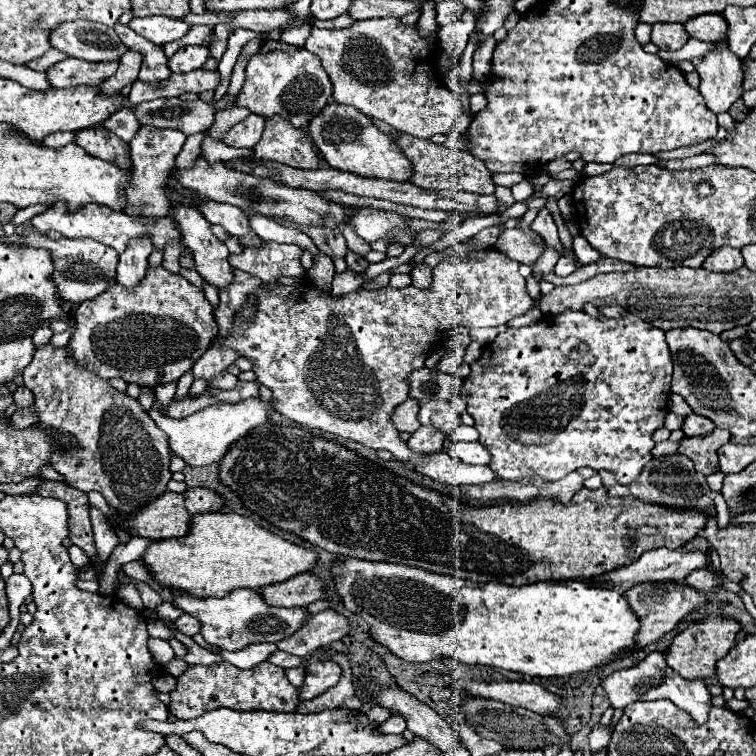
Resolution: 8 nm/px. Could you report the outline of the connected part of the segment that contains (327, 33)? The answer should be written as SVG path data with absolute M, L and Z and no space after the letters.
M365 19L357 21L353 27L347 29L317 29L313 27L305 47L315 53L331 83L333 83L333 99L337 103L351 105L365 113L371 119L379 119L389 123L393 129L409 133L413 137L433 137L437 133L447 133L463 113L459 99L439 83L437 71L435 71L435 55L437 55L437 43L431 43L427 39L421 39L415 27L401 25L399 19Z

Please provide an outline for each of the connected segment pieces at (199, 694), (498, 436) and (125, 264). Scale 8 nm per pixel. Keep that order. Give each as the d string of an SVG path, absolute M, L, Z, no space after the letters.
M227 661L213 665L189 665L183 675L177 677L177 687L169 693L171 715L179 719L195 719L207 711L229 707L237 711L271 709L271 711L295 711L299 705L299 689L289 683L285 669L263 661L253 669L239 669Z
M566 311L554 316L545 315L533 325L521 329L507 329L505 333L499 333L493 343L483 347L481 357L471 363L471 373L463 383L463 393L467 399L467 413L475 419L475 429L479 431L479 443L485 445L487 451L493 455L489 467L501 479L513 481L523 477L543 477L549 481L557 481L559 477L565 477L577 467L591 467L595 471L599 469L611 471L619 481L619 485L631 485L631 481L635 481L635 477L639 477L639 473L643 471L643 465L651 461L651 449L655 447L653 433L665 423L671 395L671 373L673 373L673 361L663 329L645 323L633 313L623 315L619 319L607 319L607 317L595 319L582 311Z
M147 237L143 239L133 239L127 245L127 251L119 257L117 265L117 283L123 285L125 289L131 289L143 281L147 273L147 257L151 255L153 247Z

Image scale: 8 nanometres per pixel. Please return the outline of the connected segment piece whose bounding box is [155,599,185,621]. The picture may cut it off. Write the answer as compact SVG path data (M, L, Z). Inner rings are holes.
M165 599L165 601L163 601L163 605L155 609L155 613L157 613L157 615L161 615L163 619L167 619L167 621L175 621L175 619L179 619L185 611L183 611L183 609L179 609L171 599Z

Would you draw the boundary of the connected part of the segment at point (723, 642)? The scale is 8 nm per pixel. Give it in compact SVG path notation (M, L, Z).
M707 617L703 621L693 621L683 633L673 639L671 649L665 655L667 667L671 667L683 679L711 679L715 675L715 663L729 653L737 633L739 623L729 617Z

